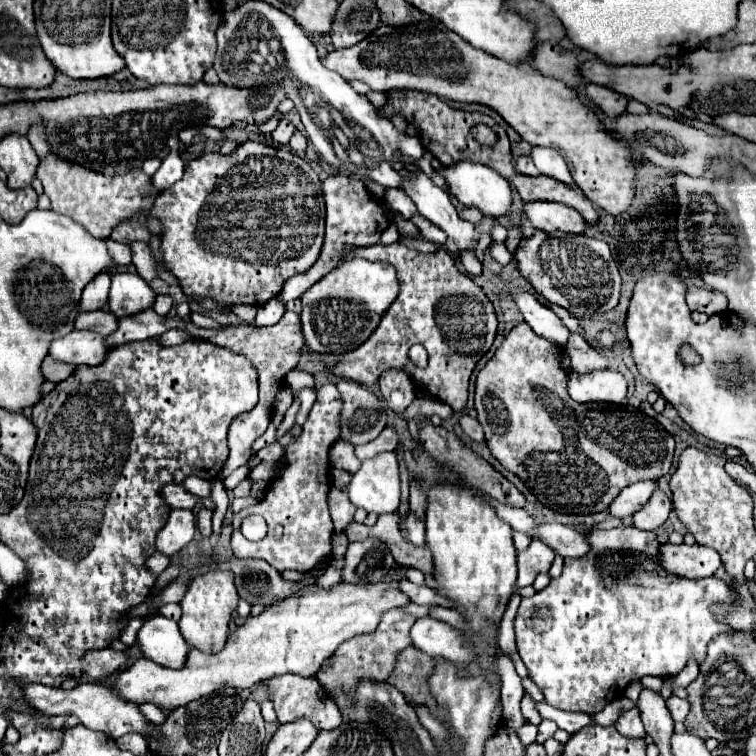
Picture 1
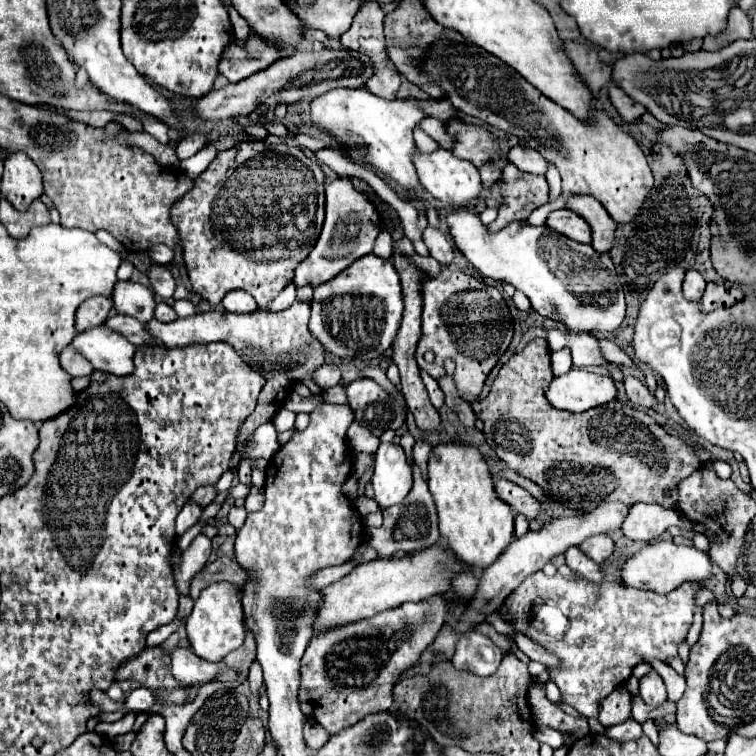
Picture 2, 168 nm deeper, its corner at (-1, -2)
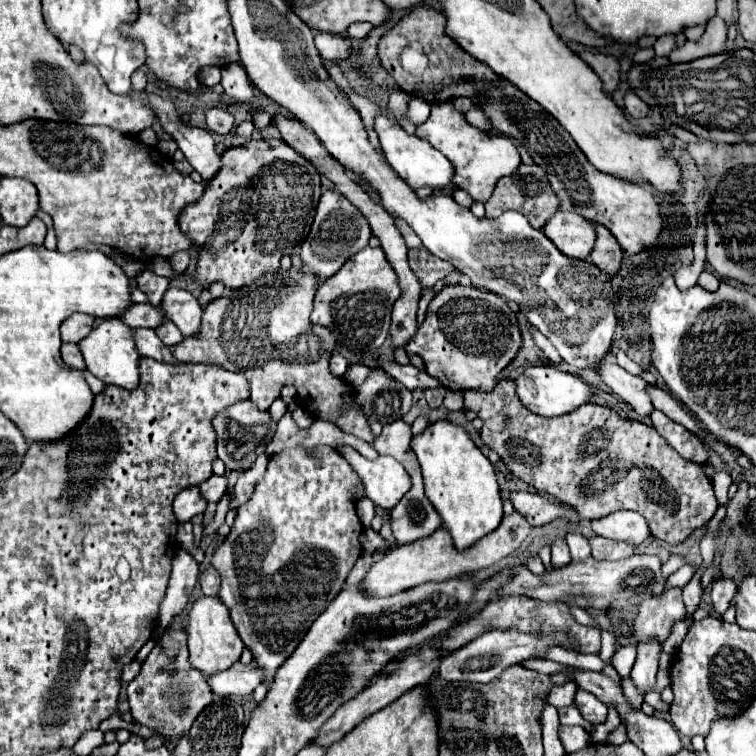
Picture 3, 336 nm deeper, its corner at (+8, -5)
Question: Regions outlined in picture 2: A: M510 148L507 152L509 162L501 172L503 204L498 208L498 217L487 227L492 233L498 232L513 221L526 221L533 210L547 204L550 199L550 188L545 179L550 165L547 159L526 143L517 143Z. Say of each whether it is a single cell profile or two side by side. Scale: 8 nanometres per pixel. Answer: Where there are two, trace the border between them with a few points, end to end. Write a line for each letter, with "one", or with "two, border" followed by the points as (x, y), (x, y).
A: two, border (509, 162), (512, 162), (522, 170), (544, 176)

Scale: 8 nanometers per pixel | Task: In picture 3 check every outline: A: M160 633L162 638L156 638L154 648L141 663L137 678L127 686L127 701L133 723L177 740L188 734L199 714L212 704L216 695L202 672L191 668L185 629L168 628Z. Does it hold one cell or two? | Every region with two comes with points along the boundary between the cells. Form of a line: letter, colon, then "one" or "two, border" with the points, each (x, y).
A: one

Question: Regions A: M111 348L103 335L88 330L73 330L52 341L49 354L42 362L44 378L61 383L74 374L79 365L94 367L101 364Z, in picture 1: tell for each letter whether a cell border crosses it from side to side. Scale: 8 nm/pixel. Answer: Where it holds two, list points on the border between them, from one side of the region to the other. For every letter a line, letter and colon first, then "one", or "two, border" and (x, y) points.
A: two, border (49, 353), (55, 359), (73, 363), (76, 366)

